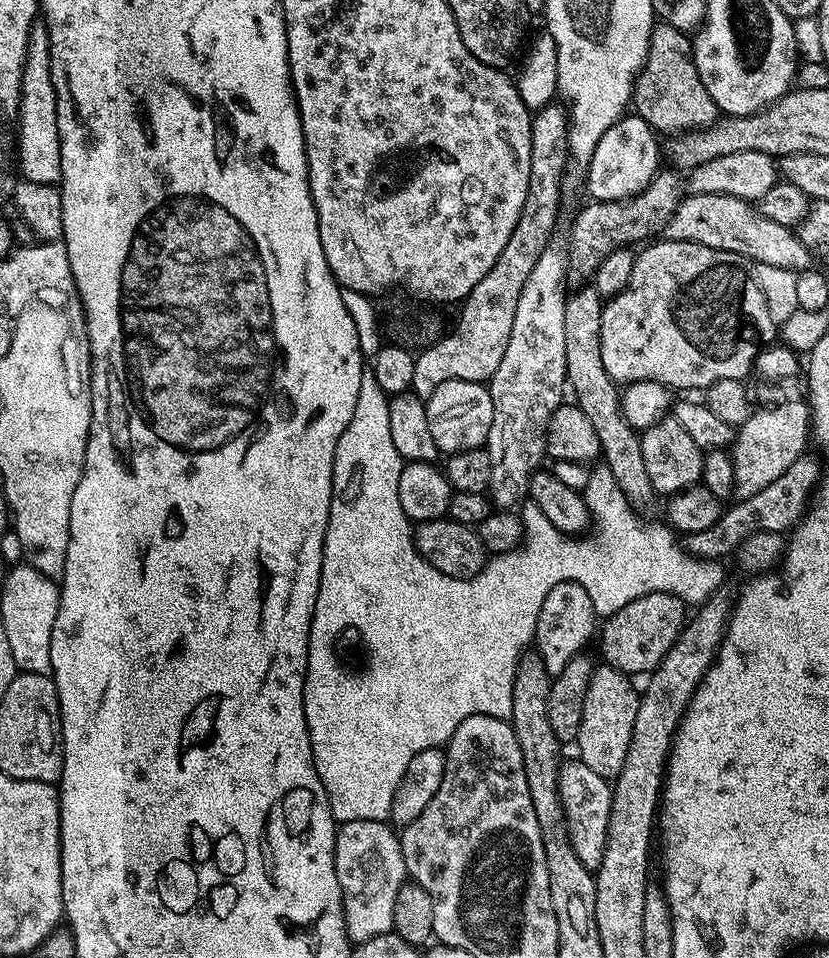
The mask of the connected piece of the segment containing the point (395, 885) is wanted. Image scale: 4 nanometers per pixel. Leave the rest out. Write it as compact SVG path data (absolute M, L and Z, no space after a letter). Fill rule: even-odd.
M382 820L343 822L336 829L334 866L344 895L344 928L349 941L387 937L393 931L398 890L406 882L399 835Z

